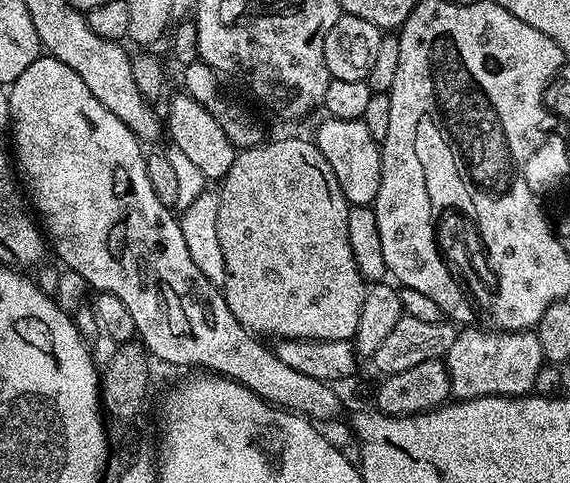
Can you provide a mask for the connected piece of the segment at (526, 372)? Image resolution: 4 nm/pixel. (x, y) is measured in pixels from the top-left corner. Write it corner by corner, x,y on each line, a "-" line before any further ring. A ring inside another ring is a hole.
487,328
461,329
454,344
450,344
446,361
450,372
452,398
456,400
486,396
519,398
531,395
534,380
538,380
538,372
546,364
542,344
538,344
535,333

